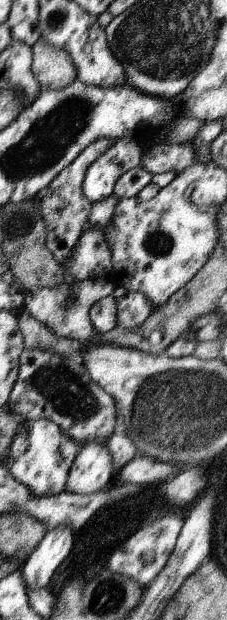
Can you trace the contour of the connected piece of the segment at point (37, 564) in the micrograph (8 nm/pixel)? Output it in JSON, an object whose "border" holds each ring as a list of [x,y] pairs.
{"border":[[[69,527],[48,530],[38,547],[21,566],[26,588],[31,591],[47,589],[59,564],[71,554],[73,534]]]}

